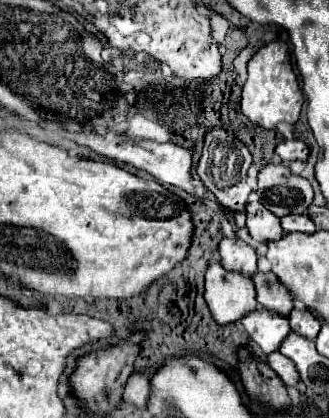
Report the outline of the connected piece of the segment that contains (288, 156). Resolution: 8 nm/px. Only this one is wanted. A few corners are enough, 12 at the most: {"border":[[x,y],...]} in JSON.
{"border":[[284,140],[276,154],[284,162],[306,160],[308,146],[302,140]]}

